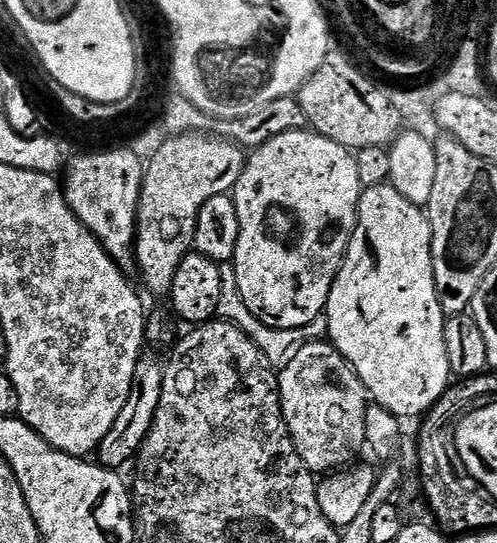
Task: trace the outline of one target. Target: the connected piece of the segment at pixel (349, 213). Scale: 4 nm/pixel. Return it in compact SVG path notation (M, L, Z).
M313 130L285 132L264 142L249 153L244 170L232 189L236 218L240 218L240 238L236 242L236 254L232 263L236 270L236 286L240 286L240 298L244 298L244 306L248 306L248 310L252 310L252 314L256 314L260 322L273 328L292 330L300 326L308 326L308 322L319 319L325 313L328 294L338 277L338 270L342 267L342 260L346 256L346 248L350 245L354 228L358 224L358 203L364 189L360 182L360 174L356 174L354 157L355 153L351 149L340 146Z

